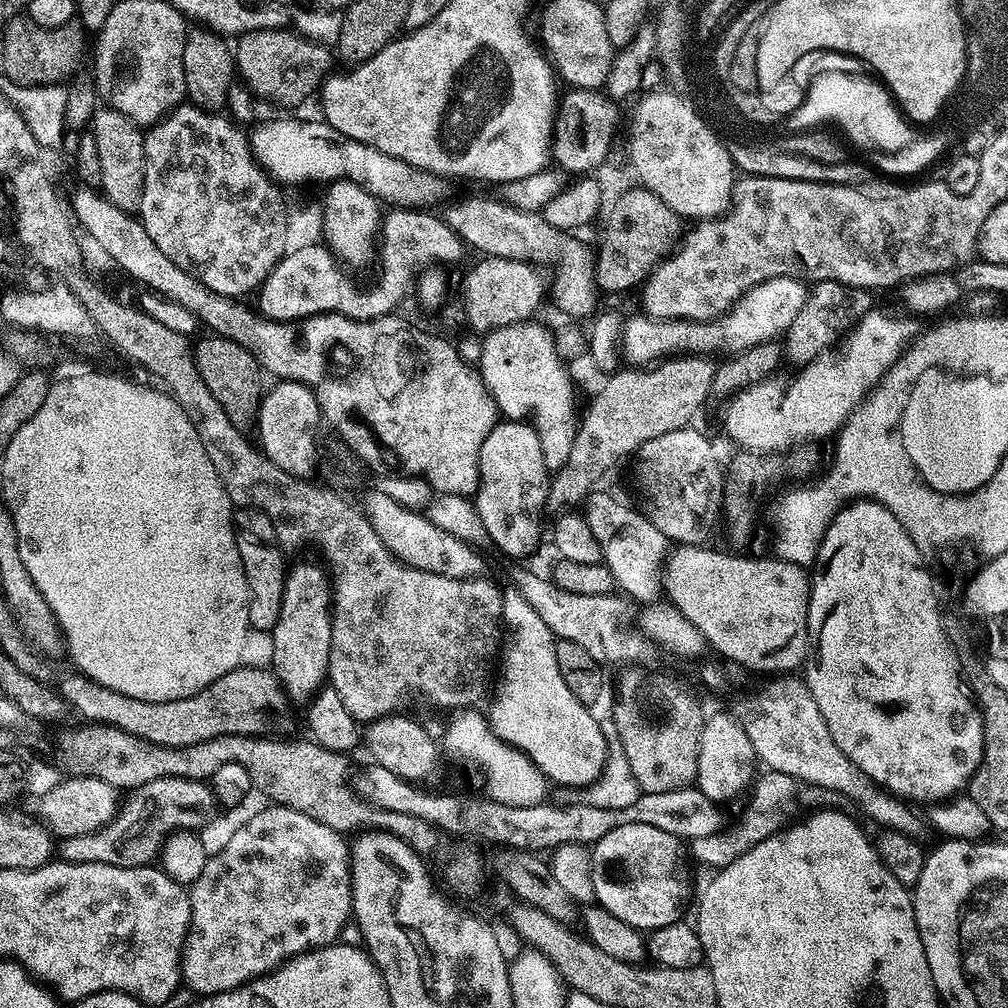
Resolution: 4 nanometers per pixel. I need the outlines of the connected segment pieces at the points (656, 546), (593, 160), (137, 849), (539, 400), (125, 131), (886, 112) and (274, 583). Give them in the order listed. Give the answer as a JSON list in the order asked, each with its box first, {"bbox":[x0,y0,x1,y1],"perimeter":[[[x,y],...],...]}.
[{"bbox":[582,491,670,602],"perimeter":[[[593,491],[587,497],[582,515],[586,522],[590,522],[590,530],[594,530],[598,546],[602,546],[602,563],[610,570],[616,579],[616,588],[625,597],[633,596],[643,602],[659,601],[664,592],[664,562],[668,559],[670,541],[662,530],[658,530],[658,526],[649,522],[643,511],[636,509],[635,512],[630,505],[615,500],[608,492],[600,491]]]},{"bbox":[551,88,620,174],"perimeter":[[[572,88],[565,96],[563,93],[558,100],[556,123],[552,130],[551,159],[568,174],[595,173],[595,168],[607,158],[612,148],[612,139],[620,124],[620,108],[617,101],[600,90]]]},{"bbox":[58,778,214,868],"perimeter":[[[154,778],[154,782],[146,782],[142,786],[131,789],[128,796],[119,801],[116,816],[106,826],[94,830],[90,834],[78,834],[74,838],[60,840],[58,856],[69,864],[109,864],[119,868],[142,868],[151,865],[161,855],[161,849],[173,833],[180,830],[196,830],[214,809],[212,789],[205,781],[187,780],[186,778]]]},{"bbox":[478,322,578,470],"perimeter":[[[535,322],[508,324],[502,328],[493,328],[483,337],[478,359],[478,371],[484,380],[492,401],[496,403],[497,413],[504,420],[523,421],[529,412],[531,423],[538,434],[538,442],[542,442],[542,454],[546,466],[555,470],[566,466],[570,458],[570,446],[574,446],[578,408],[576,412],[576,392],[572,389],[572,376],[568,373],[569,365],[560,357],[556,349],[556,337],[547,327]]]},{"bbox":[90,106,144,213],"perimeter":[[[107,106],[97,107],[90,125],[91,139],[97,144],[99,165],[101,167],[101,184],[99,191],[118,210],[139,213],[144,189],[144,132],[141,125],[135,124],[124,114]]]},{"bbox":[787,60,926,152],"perimeter":[[[863,60],[852,68],[836,68],[836,72],[832,72],[832,64],[828,64],[828,72],[820,72],[820,68],[812,72],[810,90],[802,106],[795,108],[787,120],[792,128],[809,130],[833,120],[858,147],[875,152],[892,151],[926,132],[921,121],[908,116],[908,112],[900,112],[900,108],[894,108],[895,105],[892,92],[888,92],[888,76],[884,76],[872,60]]]},{"bbox":[232,508,288,633],"perimeter":[[[236,508],[232,514],[232,527],[236,529],[238,554],[242,558],[250,590],[248,627],[253,633],[271,633],[272,627],[278,622],[278,614],[282,614],[282,594],[288,577],[288,568],[284,564],[285,549],[276,540],[270,518],[266,518],[259,508]]]}]

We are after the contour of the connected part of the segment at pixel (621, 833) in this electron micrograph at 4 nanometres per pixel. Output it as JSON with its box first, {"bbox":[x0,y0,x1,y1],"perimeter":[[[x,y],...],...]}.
{"bbox":[591,823,690,932],"perimeter":[[[627,823],[610,830],[593,845],[591,853],[595,901],[599,907],[641,932],[653,932],[681,921],[682,904],[690,894],[690,872],[679,837],[654,826]]]}

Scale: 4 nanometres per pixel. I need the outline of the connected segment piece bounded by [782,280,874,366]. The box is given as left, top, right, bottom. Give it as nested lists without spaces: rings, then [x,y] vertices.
[[[833,280],[815,281],[811,285],[802,310],[798,310],[794,322],[790,322],[788,331],[783,337],[783,355],[787,359],[789,356],[796,366],[803,366],[819,359],[841,339],[842,334],[847,333],[864,315],[873,311],[872,296],[873,293],[866,288],[846,286]]]

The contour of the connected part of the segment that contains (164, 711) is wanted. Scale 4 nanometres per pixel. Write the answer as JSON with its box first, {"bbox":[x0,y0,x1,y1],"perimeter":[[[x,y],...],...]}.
{"bbox":[58,668,290,748],"perimeter":[[[235,668],[222,674],[222,678],[198,694],[174,702],[146,702],[130,698],[80,672],[63,675],[58,682],[58,691],[74,712],[84,716],[85,721],[109,724],[148,742],[181,748],[219,736],[263,736],[271,733],[272,720],[278,719],[290,707],[290,701],[276,679],[276,673],[264,668]]]}

